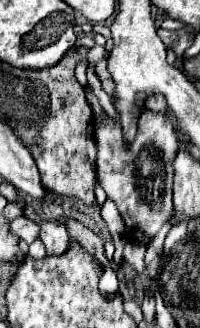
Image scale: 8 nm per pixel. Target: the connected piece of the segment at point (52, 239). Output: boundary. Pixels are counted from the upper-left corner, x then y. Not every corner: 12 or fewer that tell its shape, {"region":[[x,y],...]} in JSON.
{"region":[[31,206],[25,216],[41,226],[47,254],[63,254],[71,238],[55,222],[41,220]]}

